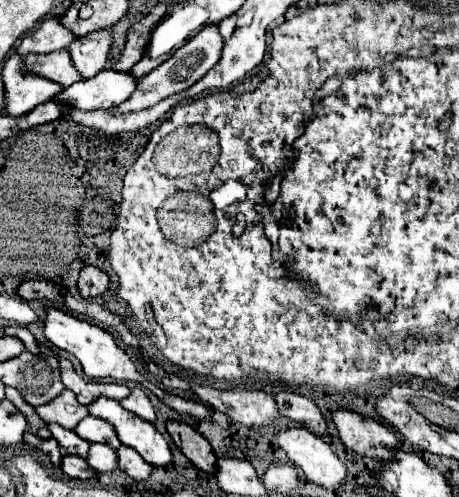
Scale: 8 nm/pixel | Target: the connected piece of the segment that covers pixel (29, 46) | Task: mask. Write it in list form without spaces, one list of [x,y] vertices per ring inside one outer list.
[[[54,16],[54,18],[46,18],[36,32],[24,36],[24,40],[16,52],[20,52],[22,56],[26,56],[26,54],[48,54],[54,50],[68,48],[74,38],[76,36],[68,28],[62,26],[60,18]]]

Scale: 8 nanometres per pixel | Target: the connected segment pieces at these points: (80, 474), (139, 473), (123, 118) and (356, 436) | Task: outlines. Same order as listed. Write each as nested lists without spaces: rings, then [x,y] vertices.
[[[64,456],[62,458],[62,470],[70,476],[70,478],[80,478],[80,480],[88,480],[92,478],[96,472],[88,466],[88,462],[80,456]]]
[[[128,446],[118,448],[118,464],[120,464],[120,470],[124,470],[134,480],[148,480],[154,470],[152,464],[148,464],[134,448],[128,448]]]
[[[162,100],[146,110],[128,112],[128,114],[114,114],[112,110],[88,110],[88,112],[72,110],[64,118],[74,120],[84,126],[90,126],[90,128],[104,130],[106,134],[120,134],[120,132],[136,132],[140,128],[146,128],[152,122],[156,122],[158,118],[162,118],[162,114],[168,110],[170,108],[168,108],[166,100]]]
[[[338,410],[332,414],[332,420],[338,428],[338,434],[342,442],[358,452],[360,456],[368,456],[374,460],[388,462],[396,458],[396,448],[398,448],[398,438],[396,434],[380,424],[378,420],[366,418],[362,414],[350,412],[350,410]]]

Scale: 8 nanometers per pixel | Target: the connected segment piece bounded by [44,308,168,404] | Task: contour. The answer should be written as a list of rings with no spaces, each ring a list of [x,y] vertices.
[[[50,308],[50,310],[48,310],[48,316],[46,316],[46,320],[44,320],[44,334],[46,334],[46,338],[48,338],[54,346],[58,346],[58,348],[68,350],[70,354],[74,354],[74,356],[80,360],[82,370],[84,370],[86,376],[90,376],[90,378],[114,378],[114,380],[140,382],[140,384],[146,386],[150,392],[154,392],[164,404],[168,404],[168,394],[166,394],[164,390],[156,388],[154,384],[150,384],[146,378],[142,378],[142,376],[138,374],[138,370],[136,370],[134,362],[130,360],[130,356],[116,344],[114,336],[112,336],[108,330],[104,330],[104,328],[100,328],[100,326],[96,326],[96,324],[88,324],[88,322],[84,322],[84,320],[78,320],[78,318],[70,316],[70,314],[64,314],[62,310]]]

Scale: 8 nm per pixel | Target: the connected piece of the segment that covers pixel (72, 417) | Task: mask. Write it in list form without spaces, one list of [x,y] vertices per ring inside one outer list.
[[[64,390],[54,398],[54,402],[38,406],[36,412],[44,422],[56,422],[64,428],[76,428],[76,424],[90,414],[88,408],[76,400],[76,394],[72,394],[72,390]]]

